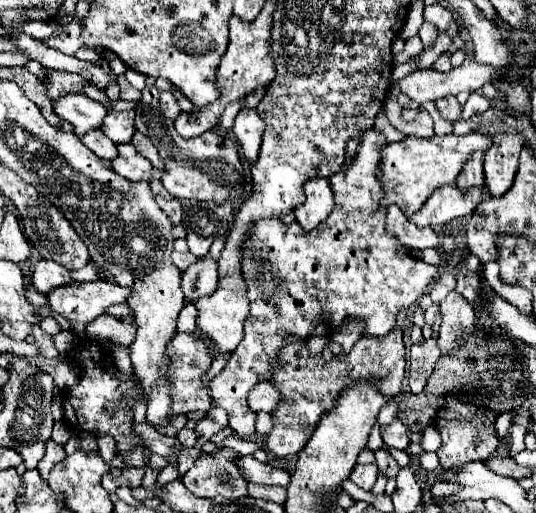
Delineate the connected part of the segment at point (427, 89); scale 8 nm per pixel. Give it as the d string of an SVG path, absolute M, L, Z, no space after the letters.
M466 59L450 73L438 73L436 69L418 69L398 81L400 93L412 101L436 101L440 97L458 95L462 91L478 91L484 83L490 83L490 71L478 65L474 59Z

